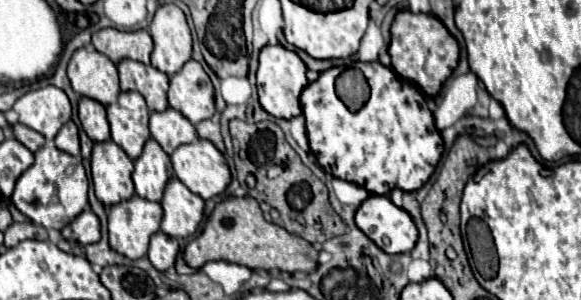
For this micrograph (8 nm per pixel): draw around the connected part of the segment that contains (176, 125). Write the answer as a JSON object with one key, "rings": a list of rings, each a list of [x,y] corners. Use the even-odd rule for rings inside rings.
{"rings":[[[167,107],[165,111],[153,111],[149,117],[151,137],[163,147],[165,153],[173,153],[179,145],[193,143],[197,139],[197,131],[187,117],[179,111]]]}

